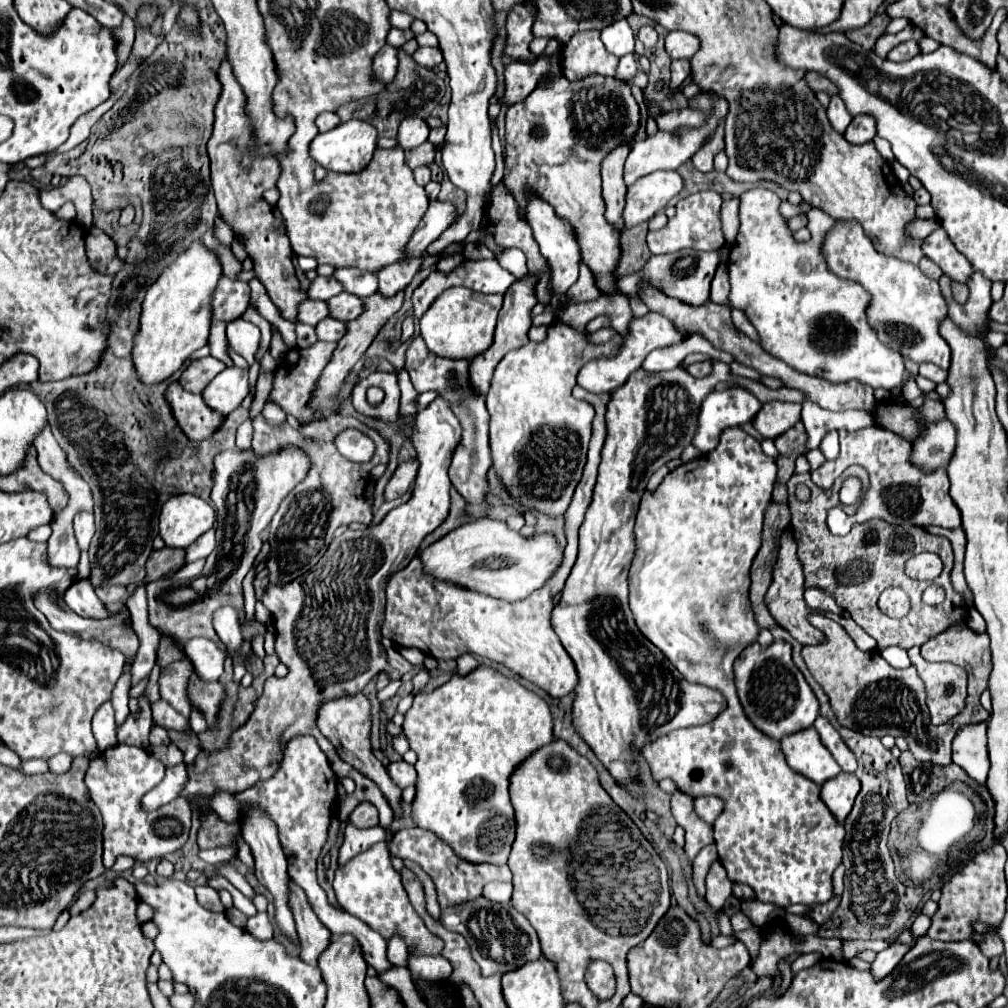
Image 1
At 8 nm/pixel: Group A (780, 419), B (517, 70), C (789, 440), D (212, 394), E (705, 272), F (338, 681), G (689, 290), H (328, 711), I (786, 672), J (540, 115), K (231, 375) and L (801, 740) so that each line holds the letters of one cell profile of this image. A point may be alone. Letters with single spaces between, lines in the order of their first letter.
A
B
C
D K
E G
F
H
I
J
L

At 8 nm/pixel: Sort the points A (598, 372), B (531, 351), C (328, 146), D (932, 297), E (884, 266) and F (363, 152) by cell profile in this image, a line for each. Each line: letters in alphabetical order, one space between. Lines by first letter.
A
B
C F
D E

